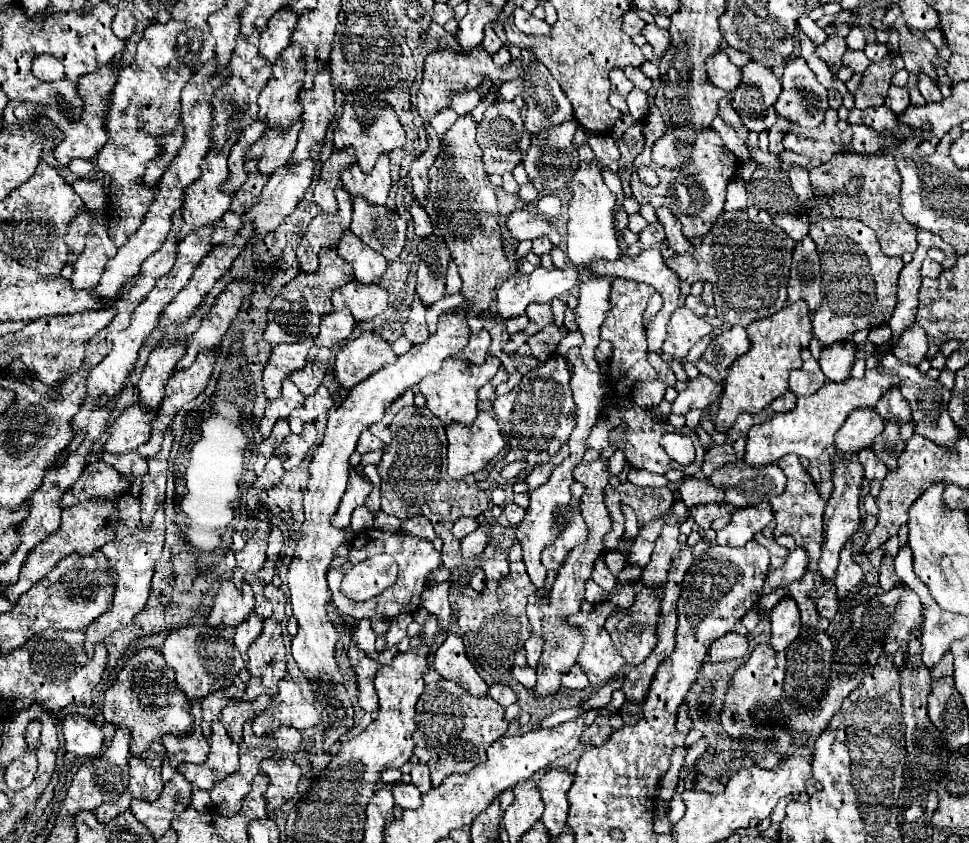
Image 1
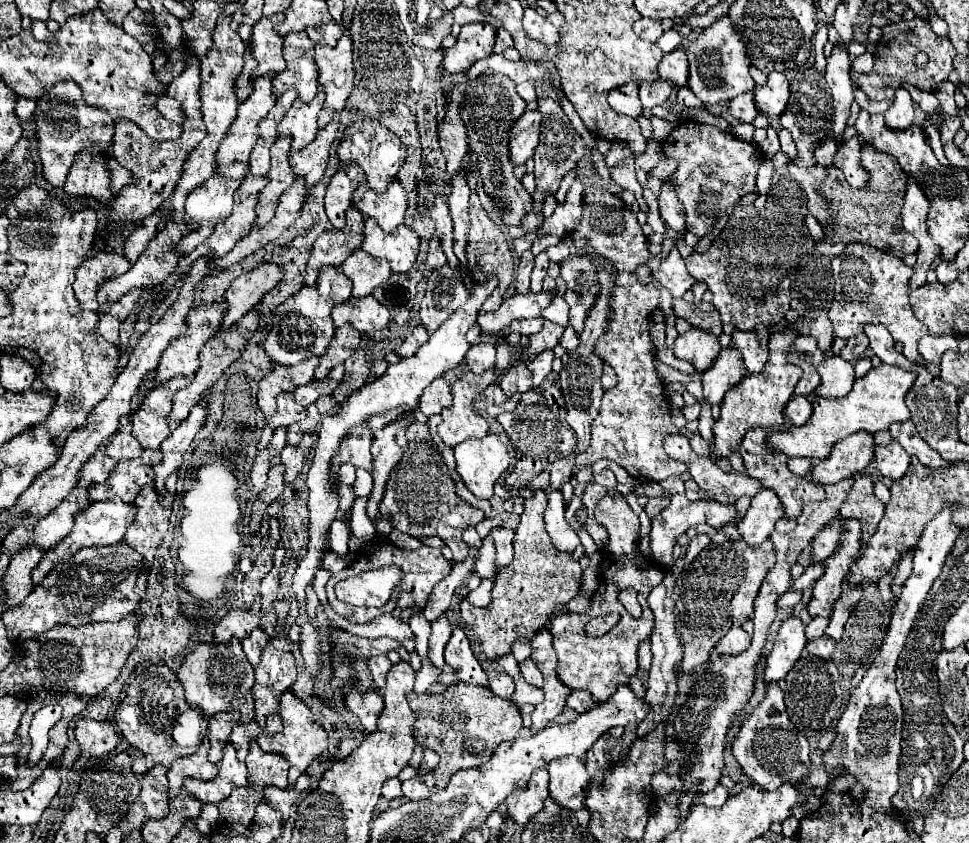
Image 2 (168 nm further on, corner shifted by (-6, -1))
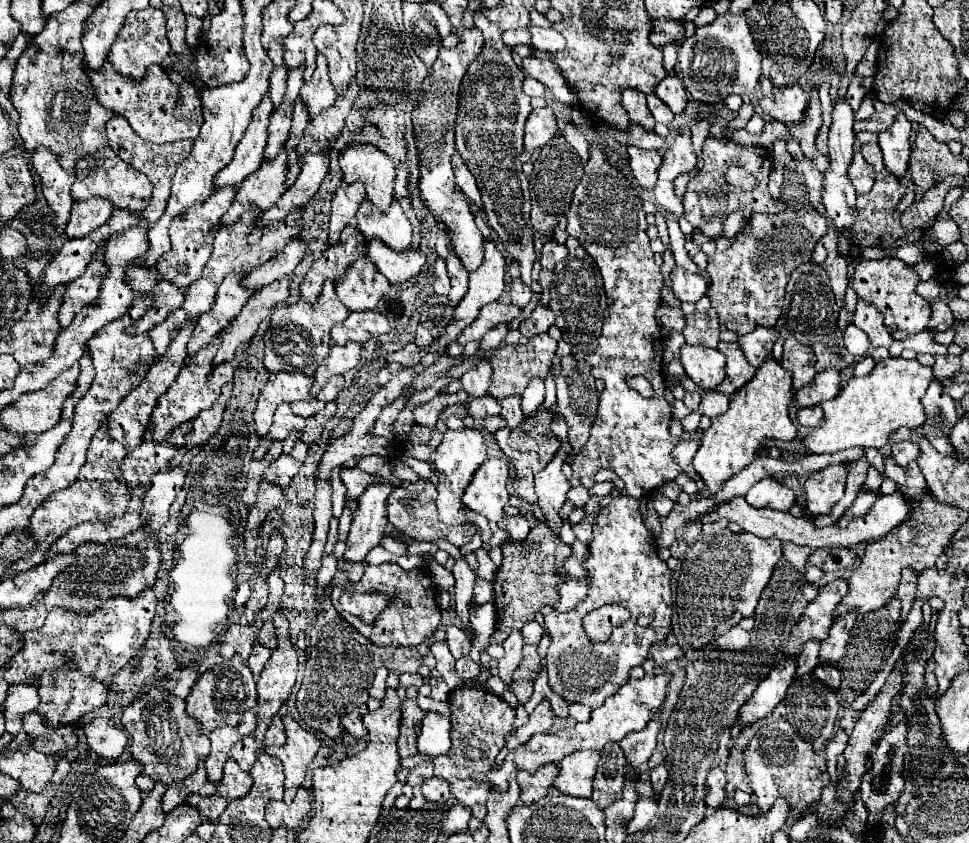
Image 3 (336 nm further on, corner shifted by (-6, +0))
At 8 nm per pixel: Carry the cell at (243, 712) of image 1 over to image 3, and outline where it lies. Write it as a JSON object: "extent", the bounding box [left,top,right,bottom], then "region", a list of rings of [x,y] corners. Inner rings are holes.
{"extent":[230,734,262,772],"region":[[[248,734],[232,746],[230,756],[240,764],[240,768],[244,772],[250,772],[250,766],[256,762],[256,750],[258,748],[262,748],[262,742],[254,734]]]}

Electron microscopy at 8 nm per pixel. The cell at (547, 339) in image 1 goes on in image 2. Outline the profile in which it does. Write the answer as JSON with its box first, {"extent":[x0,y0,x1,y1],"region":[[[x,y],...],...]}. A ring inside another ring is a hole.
{"extent":[528,351,554,387],"region":[[[544,351],[532,363],[528,363],[528,371],[532,373],[534,387],[542,385],[542,381],[546,379],[546,375],[552,371],[552,359],[554,359],[554,353],[552,351]]]}

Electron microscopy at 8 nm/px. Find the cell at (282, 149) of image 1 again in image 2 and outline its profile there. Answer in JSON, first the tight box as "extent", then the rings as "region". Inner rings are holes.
{"extent":[278,89,324,153],"region":[[[318,89],[316,97],[310,103],[302,103],[302,99],[296,99],[286,117],[278,125],[278,133],[290,133],[292,135],[292,149],[290,153],[300,151],[302,147],[310,145],[314,141],[314,135],[318,133],[318,113],[324,103],[324,91]]]}

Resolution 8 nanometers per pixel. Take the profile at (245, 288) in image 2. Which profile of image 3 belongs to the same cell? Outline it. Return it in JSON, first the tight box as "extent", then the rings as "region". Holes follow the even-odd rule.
{"extent":[242,242,304,294],"region":[[[290,242],[282,252],[278,252],[276,256],[272,256],[266,264],[262,264],[256,270],[252,270],[242,280],[242,286],[254,294],[262,286],[266,286],[270,282],[276,282],[276,280],[292,274],[294,268],[298,266],[298,262],[302,260],[302,256],[304,256],[304,246],[298,244],[298,242]]]}

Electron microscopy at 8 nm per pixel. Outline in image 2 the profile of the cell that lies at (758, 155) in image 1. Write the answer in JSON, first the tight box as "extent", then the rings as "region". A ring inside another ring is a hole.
{"extent":[786,141,918,257],"region":[[[862,141],[862,165],[870,175],[870,181],[862,189],[850,189],[850,185],[840,169],[833,164],[828,167],[816,165],[810,169],[802,169],[788,163],[786,171],[790,173],[792,181],[798,181],[802,189],[808,189],[808,205],[814,205],[814,217],[820,223],[828,223],[828,219],[834,219],[834,227],[826,233],[828,243],[870,243],[872,247],[878,247],[890,255],[906,257],[910,253],[916,253],[918,241],[904,231],[900,209],[904,205],[904,191],[906,191],[906,173],[898,165],[898,161],[876,147]],[[816,189],[822,189],[822,197],[830,197],[830,203],[826,203]]]}

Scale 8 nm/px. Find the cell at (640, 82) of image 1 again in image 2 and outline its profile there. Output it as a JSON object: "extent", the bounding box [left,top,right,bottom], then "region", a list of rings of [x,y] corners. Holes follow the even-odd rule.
{"extent":[640,81,672,109],"region":[[[642,81],[640,83],[640,101],[646,109],[664,105],[670,99],[672,87],[664,81]]]}

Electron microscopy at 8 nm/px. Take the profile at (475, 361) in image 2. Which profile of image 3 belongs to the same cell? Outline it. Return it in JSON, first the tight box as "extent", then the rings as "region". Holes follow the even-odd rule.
{"extent":[460,356,492,396],"region":[[[486,356],[478,358],[474,368],[468,370],[460,382],[462,382],[462,388],[472,394],[472,396],[484,396],[488,392],[488,384],[490,384],[490,374],[492,374],[492,366],[490,366],[490,360]]]}

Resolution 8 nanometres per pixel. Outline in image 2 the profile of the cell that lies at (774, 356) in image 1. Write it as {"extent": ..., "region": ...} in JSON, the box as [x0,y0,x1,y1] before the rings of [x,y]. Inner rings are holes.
{"extent":[712,329,802,459],"region":[[[772,329],[770,333],[770,357],[768,363],[764,367],[762,373],[758,375],[746,375],[736,387],[732,387],[722,401],[722,409],[720,409],[720,417],[716,419],[712,431],[714,431],[714,441],[712,441],[712,459],[720,459],[720,457],[730,457],[738,445],[742,443],[744,435],[748,429],[754,427],[762,427],[762,429],[776,429],[780,425],[784,425],[784,407],[786,403],[792,399],[794,395],[794,387],[802,377],[802,369],[790,365],[786,361],[788,349],[794,343],[796,333],[794,329],[782,329],[776,331]]]}

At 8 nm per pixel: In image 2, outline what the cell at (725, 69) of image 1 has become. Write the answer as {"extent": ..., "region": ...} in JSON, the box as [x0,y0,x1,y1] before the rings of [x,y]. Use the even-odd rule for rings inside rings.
{"extent":[686,17,754,105],"region":[[[722,17],[714,21],[710,27],[702,29],[698,37],[686,47],[688,53],[688,87],[692,93],[706,105],[714,105],[718,101],[730,101],[736,95],[752,93],[754,91],[754,79],[750,75],[752,59],[746,51],[746,45],[742,43],[742,37],[738,35],[734,23],[730,23],[730,17]]]}

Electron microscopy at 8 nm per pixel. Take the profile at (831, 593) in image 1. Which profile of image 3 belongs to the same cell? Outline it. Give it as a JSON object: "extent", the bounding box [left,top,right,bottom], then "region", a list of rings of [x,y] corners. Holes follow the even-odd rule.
{"extent":[796,640,820,678],"region":[[[808,640],[798,656],[798,670],[796,670],[796,678],[810,674],[816,664],[818,664],[818,650],[820,650],[820,642],[818,640]]]}

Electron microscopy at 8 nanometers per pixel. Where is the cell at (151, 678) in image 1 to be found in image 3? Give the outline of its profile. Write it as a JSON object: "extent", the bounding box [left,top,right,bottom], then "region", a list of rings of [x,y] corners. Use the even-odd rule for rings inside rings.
{"extent":[122,676,210,784],"region":[[[156,676],[146,678],[146,686],[142,686],[144,690],[140,692],[136,688],[136,698],[122,712],[122,726],[126,728],[126,732],[132,738],[132,746],[130,746],[132,758],[136,758],[138,762],[142,762],[142,774],[144,776],[150,776],[152,780],[160,780],[164,784],[172,784],[172,782],[178,782],[178,780],[186,778],[188,774],[194,774],[194,770],[198,766],[198,760],[204,760],[206,754],[210,752],[210,740],[208,740],[208,736],[200,734],[200,728],[202,728],[200,722],[196,722],[196,718],[188,716],[186,702],[182,698],[174,696],[168,690],[168,684],[166,684],[168,678],[170,676],[164,676],[160,680]]]}

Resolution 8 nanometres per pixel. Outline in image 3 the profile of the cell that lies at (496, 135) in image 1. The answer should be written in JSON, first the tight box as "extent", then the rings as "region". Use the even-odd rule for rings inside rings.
{"extent":[524,106,558,152],"region":[[[550,106],[534,108],[526,120],[526,134],[524,134],[524,150],[534,152],[542,148],[554,134],[558,132],[556,118]]]}

